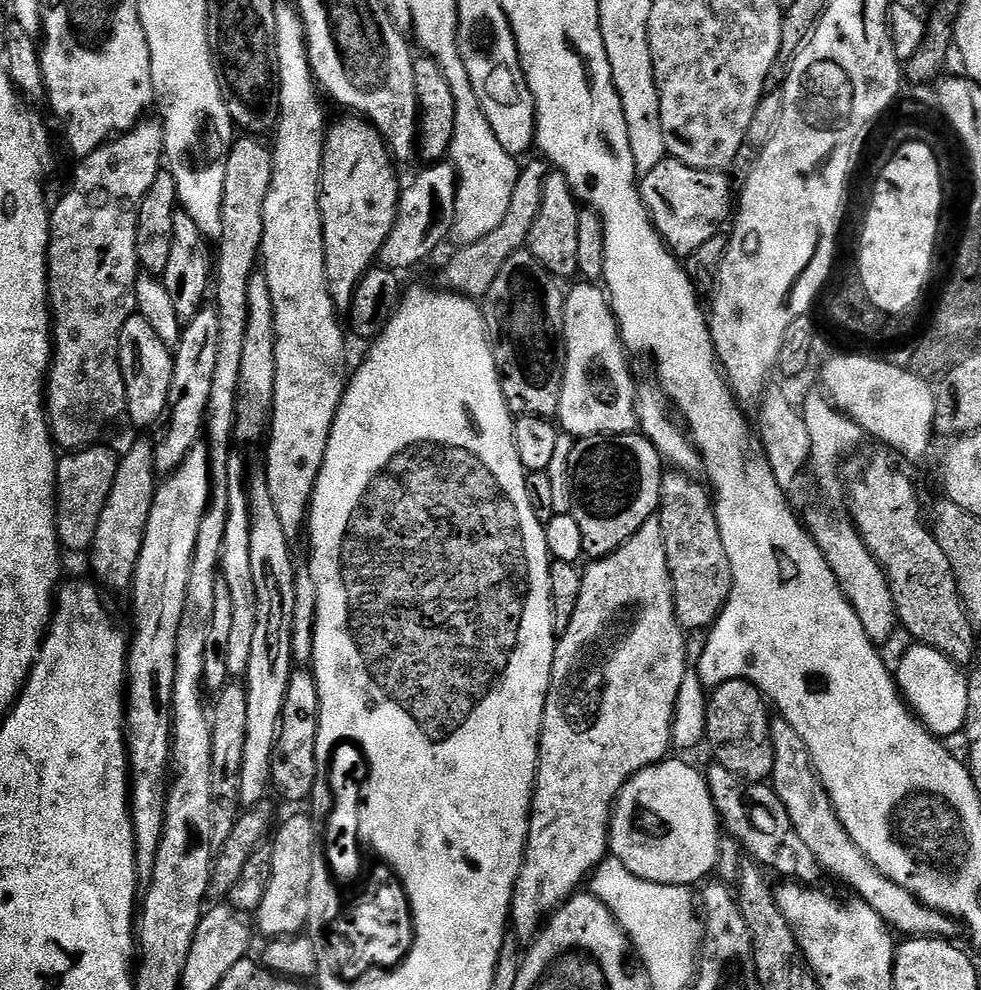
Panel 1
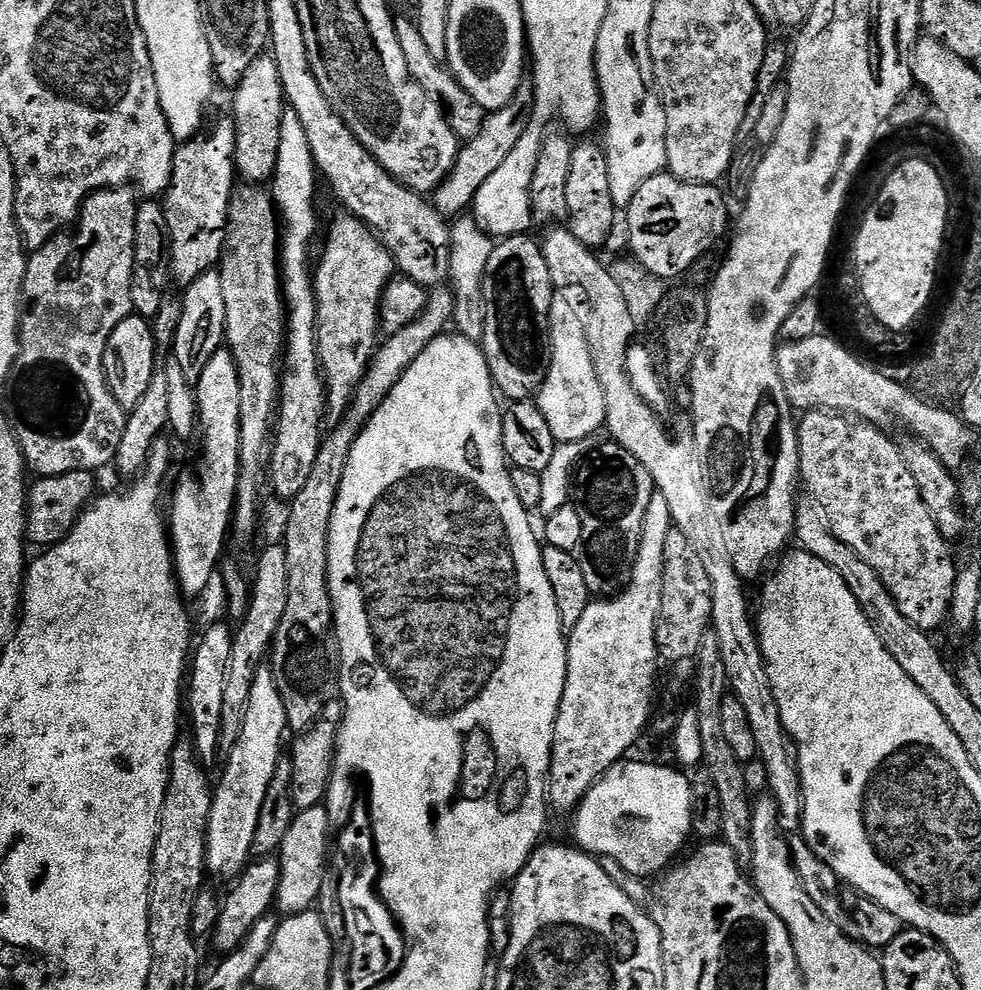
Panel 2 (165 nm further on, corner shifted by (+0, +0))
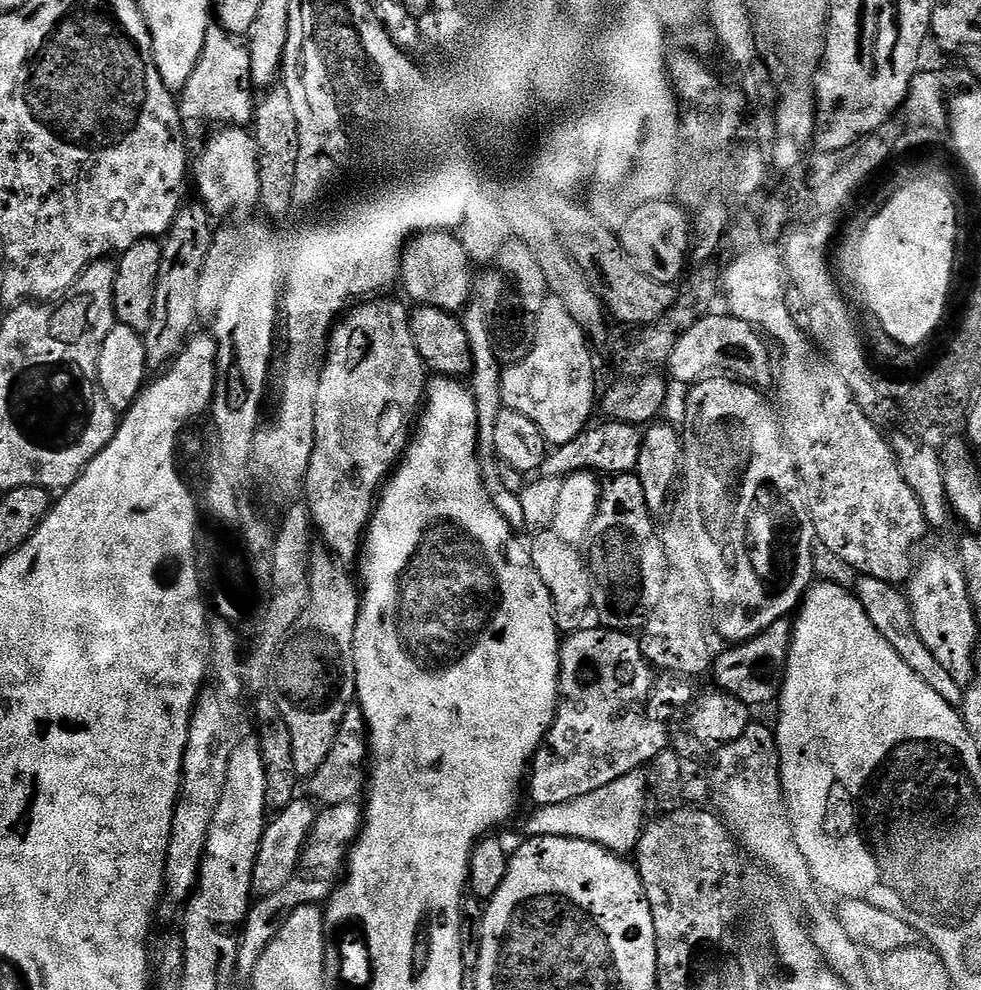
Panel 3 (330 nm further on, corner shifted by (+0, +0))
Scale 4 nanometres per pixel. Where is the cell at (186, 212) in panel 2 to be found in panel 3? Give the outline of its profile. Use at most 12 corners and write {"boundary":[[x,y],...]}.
{"boundary":[[209,26],[180,119],[251,125],[247,43]]}

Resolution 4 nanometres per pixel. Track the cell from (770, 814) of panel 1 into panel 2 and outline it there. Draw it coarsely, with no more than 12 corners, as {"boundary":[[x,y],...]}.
{"boundary":[[803,835],[791,837],[792,865],[810,902],[853,940],[883,950],[902,931],[879,904],[852,920],[842,881]]}

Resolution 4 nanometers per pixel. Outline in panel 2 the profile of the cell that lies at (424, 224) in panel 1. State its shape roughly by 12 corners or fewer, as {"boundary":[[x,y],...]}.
{"boundary":[[534,89],[484,117],[434,193],[437,211],[471,209],[532,120]]}

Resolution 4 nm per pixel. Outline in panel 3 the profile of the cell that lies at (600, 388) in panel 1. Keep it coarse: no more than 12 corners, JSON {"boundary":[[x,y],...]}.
{"boundary":[[549,294],[528,352],[501,371],[504,406],[549,445],[597,407],[584,329]]}

